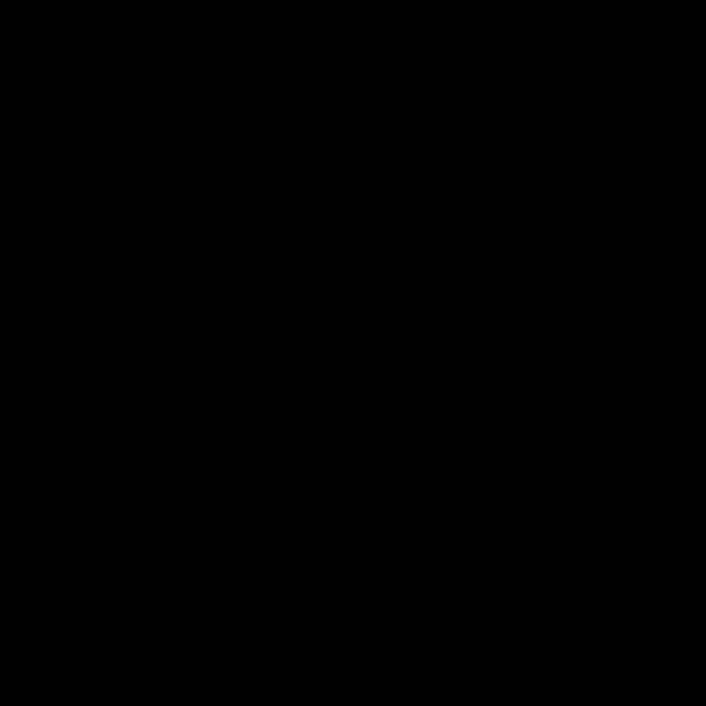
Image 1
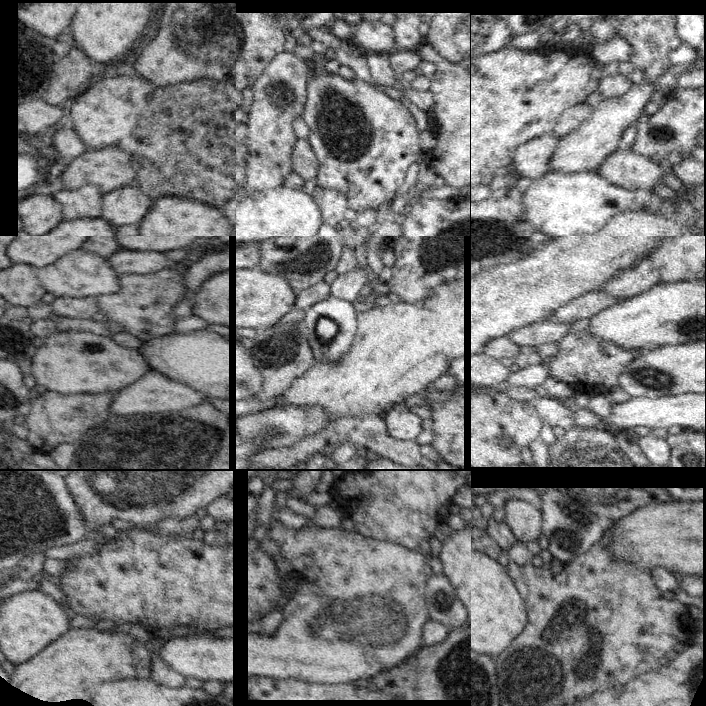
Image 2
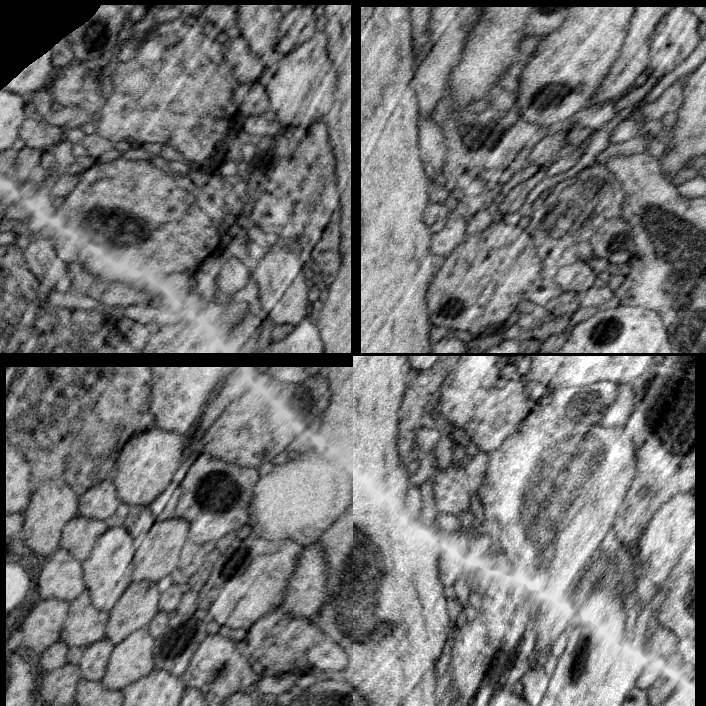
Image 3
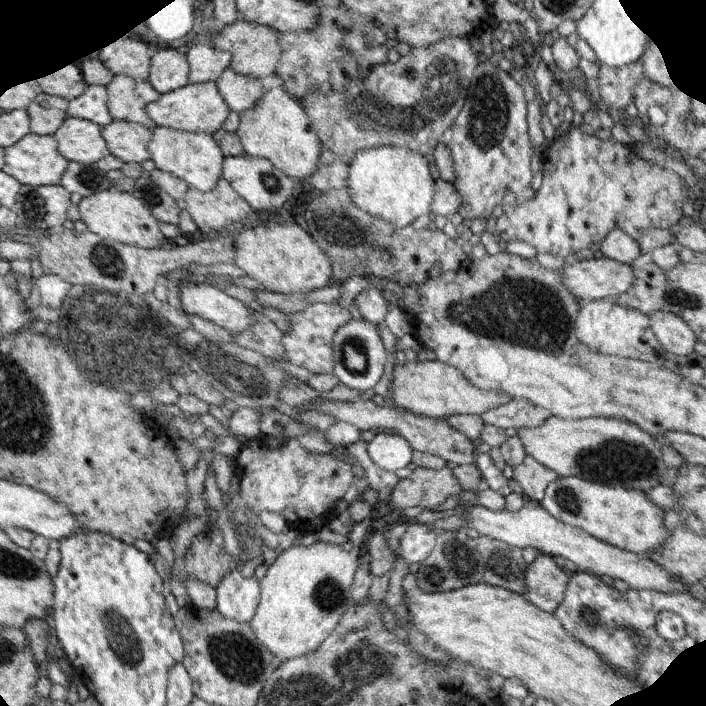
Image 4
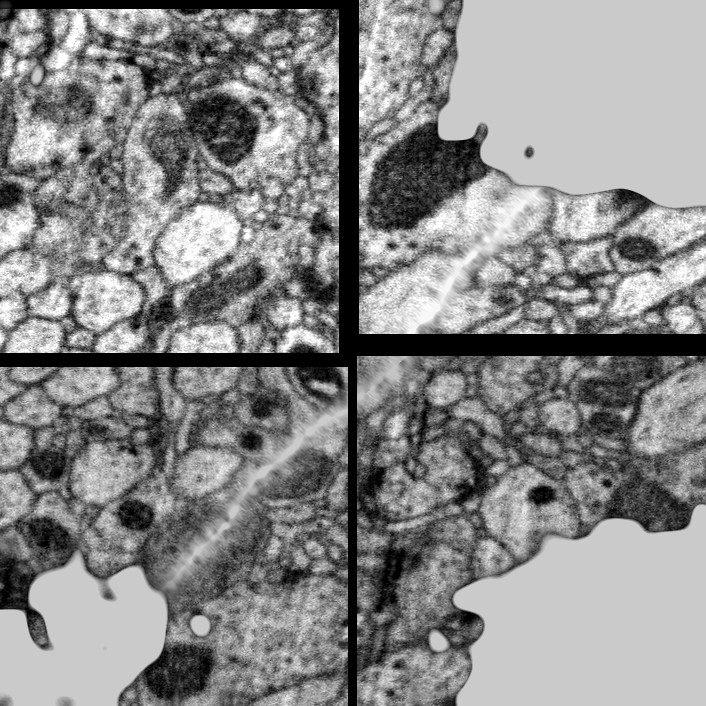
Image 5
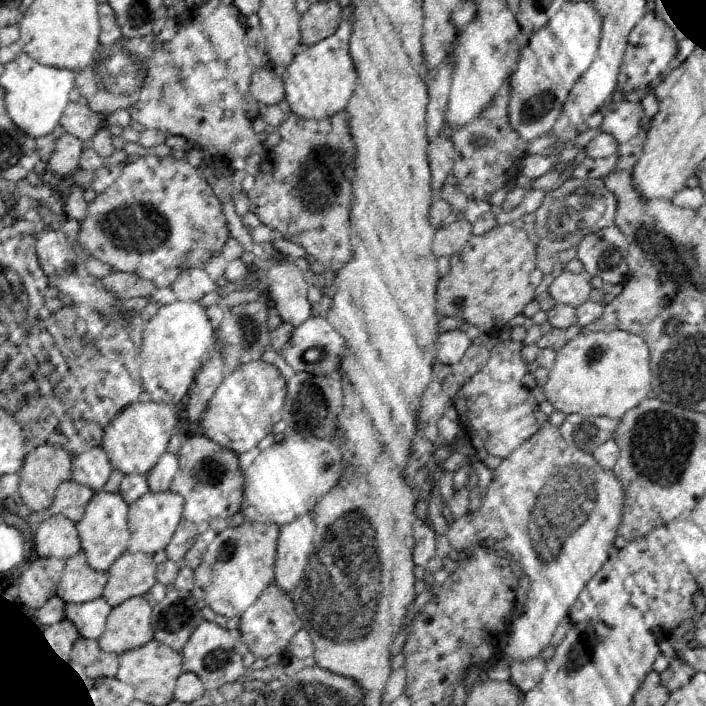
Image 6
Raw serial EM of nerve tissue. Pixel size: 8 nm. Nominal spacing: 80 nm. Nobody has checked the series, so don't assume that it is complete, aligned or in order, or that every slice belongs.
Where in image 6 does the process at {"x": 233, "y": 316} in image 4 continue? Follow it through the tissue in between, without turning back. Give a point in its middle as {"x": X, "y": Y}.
{"x": 295, "y": 541}

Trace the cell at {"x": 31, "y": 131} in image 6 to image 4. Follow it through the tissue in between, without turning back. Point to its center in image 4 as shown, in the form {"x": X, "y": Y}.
{"x": 615, "y": 27}

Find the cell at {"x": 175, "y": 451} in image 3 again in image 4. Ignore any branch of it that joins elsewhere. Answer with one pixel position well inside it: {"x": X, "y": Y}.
{"x": 278, "y": 128}

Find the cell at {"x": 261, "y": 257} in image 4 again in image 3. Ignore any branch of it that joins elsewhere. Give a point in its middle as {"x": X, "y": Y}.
{"x": 258, "y": 426}

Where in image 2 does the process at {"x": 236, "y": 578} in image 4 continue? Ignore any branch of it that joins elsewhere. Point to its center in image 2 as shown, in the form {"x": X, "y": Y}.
{"x": 444, "y": 605}

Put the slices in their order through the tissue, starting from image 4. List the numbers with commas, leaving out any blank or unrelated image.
4, 5, 2, 6, 3

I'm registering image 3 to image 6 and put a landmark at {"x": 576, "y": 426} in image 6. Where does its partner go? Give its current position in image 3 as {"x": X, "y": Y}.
{"x": 570, "y": 402}

